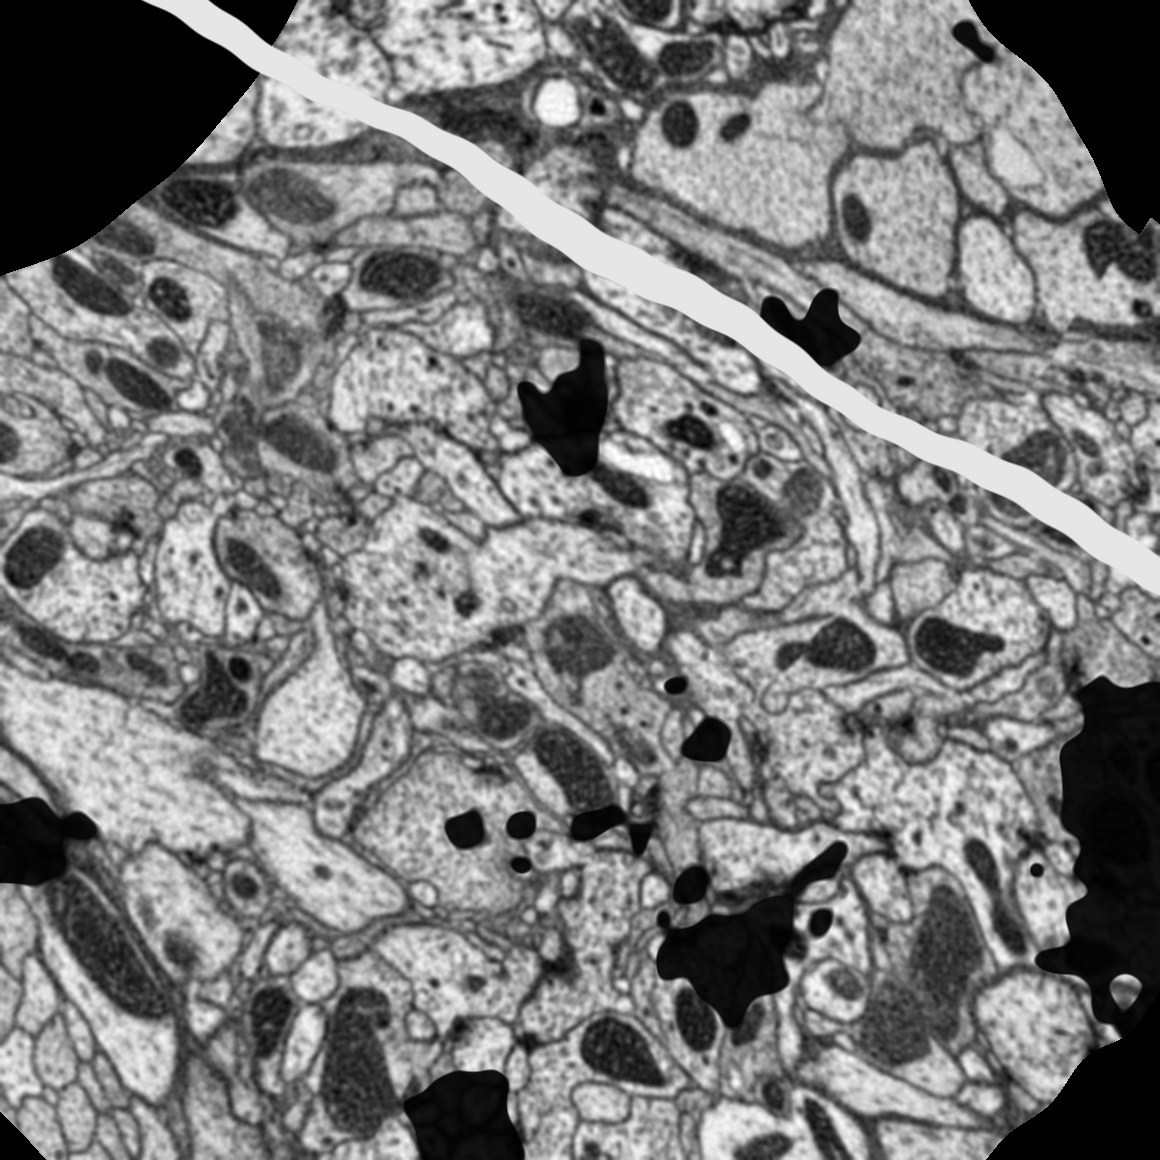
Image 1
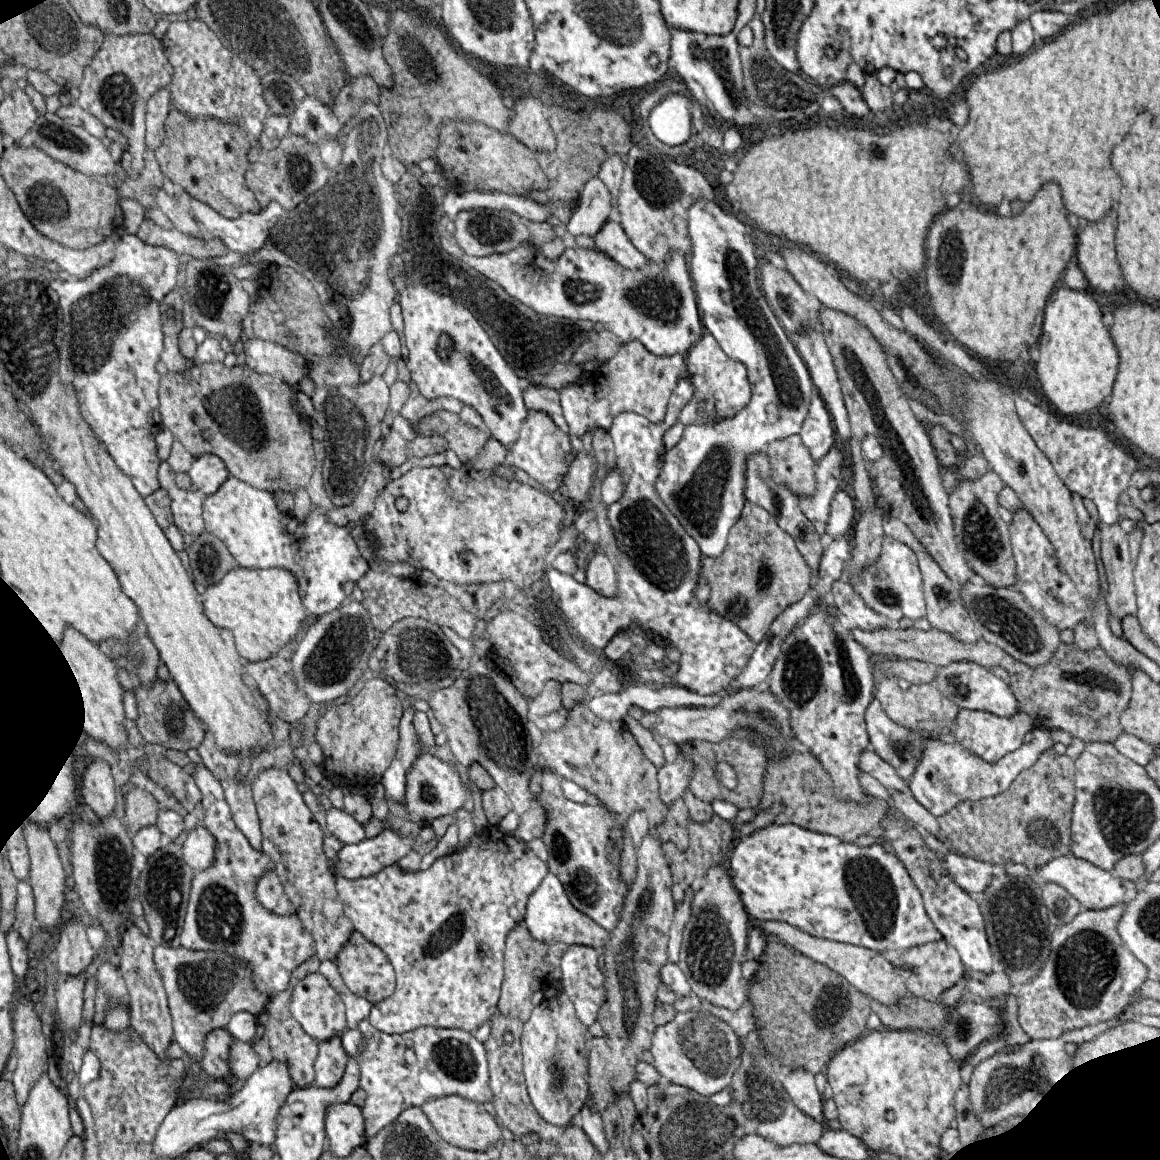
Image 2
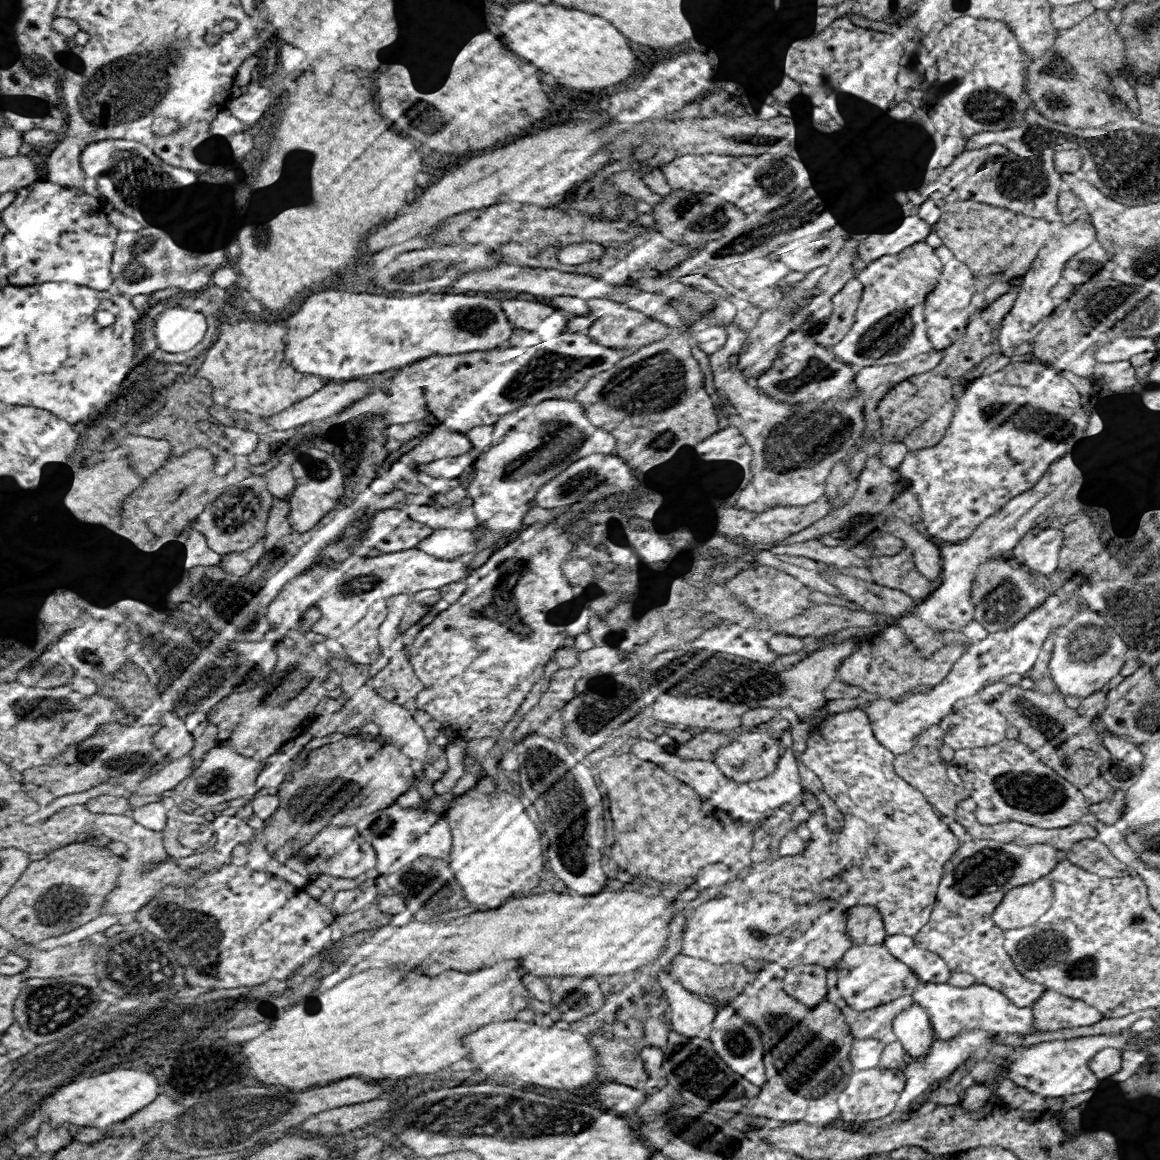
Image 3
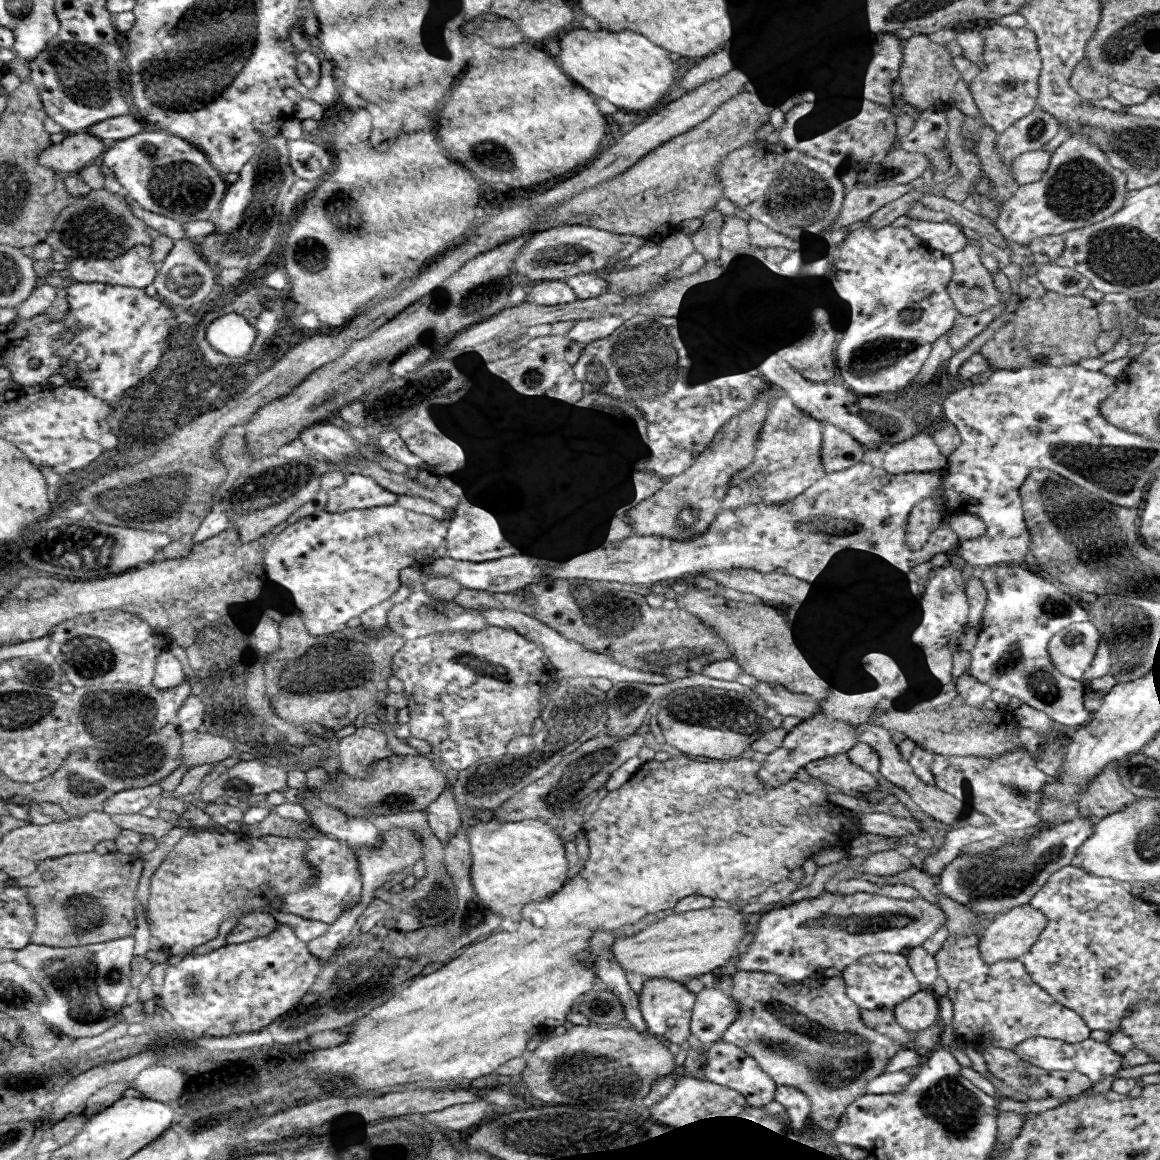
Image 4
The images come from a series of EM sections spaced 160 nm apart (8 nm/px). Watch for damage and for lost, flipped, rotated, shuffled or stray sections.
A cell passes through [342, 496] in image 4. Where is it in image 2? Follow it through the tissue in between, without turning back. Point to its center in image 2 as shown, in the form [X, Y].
[657, 306]

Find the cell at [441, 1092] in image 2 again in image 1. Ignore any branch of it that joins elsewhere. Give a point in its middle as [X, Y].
[607, 1046]

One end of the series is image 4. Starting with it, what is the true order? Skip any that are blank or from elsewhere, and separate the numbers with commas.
4, 1, 3, 2

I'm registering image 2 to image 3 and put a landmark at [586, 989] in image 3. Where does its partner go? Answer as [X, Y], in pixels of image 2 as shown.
[192, 749]

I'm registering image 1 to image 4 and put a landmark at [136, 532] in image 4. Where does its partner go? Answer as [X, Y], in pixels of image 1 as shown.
[293, 232]

